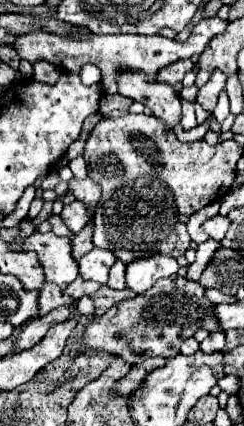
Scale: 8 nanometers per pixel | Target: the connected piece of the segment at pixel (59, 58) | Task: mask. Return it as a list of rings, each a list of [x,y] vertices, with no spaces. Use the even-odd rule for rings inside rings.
[[[218,16],[214,18],[204,18],[200,20],[190,38],[186,42],[176,42],[176,40],[170,40],[170,38],[164,38],[160,34],[154,34],[154,36],[144,36],[144,34],[116,34],[116,36],[92,36],[88,40],[64,40],[64,38],[58,38],[54,34],[46,34],[46,32],[40,32],[40,30],[34,30],[34,32],[28,32],[28,34],[22,34],[16,38],[16,52],[20,58],[28,60],[30,64],[34,64],[36,60],[48,60],[52,62],[56,68],[60,70],[66,70],[66,72],[78,72],[84,64],[92,62],[96,64],[100,70],[102,70],[102,88],[104,92],[108,94],[116,94],[118,88],[116,88],[116,70],[118,68],[128,68],[128,70],[142,70],[148,78],[154,78],[156,72],[176,60],[182,60],[182,58],[192,58],[194,54],[200,54],[204,50],[204,46],[218,34],[224,34],[224,30],[228,28],[228,20],[220,20]]]

